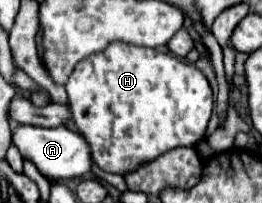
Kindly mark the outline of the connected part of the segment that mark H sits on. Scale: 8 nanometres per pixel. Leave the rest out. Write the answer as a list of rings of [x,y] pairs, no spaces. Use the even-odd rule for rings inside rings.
[[[111,43],[105,51],[93,53],[91,57],[75,65],[71,77],[65,83],[73,121],[91,145],[93,161],[99,169],[109,173],[125,175],[143,161],[151,161],[173,147],[193,147],[205,137],[205,129],[211,117],[213,99],[211,87],[205,75],[191,63],[183,63],[173,55],[159,53],[149,47],[135,47],[123,43]]]

